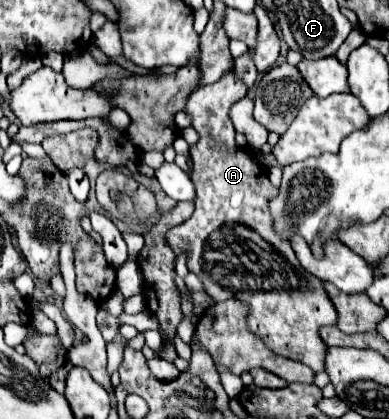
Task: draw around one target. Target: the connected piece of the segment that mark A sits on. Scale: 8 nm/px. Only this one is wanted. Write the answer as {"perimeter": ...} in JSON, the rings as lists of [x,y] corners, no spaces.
{"perimeter":[[[229,72],[225,80],[209,84],[205,88],[197,88],[189,96],[183,112],[191,116],[191,126],[199,134],[199,142],[189,148],[189,154],[193,158],[191,180],[197,192],[195,212],[185,224],[175,226],[167,232],[167,242],[175,254],[181,252],[187,254],[189,272],[193,272],[203,282],[205,292],[215,302],[235,298],[249,308],[247,310],[249,332],[253,332],[259,340],[263,340],[275,354],[303,362],[313,372],[319,372],[323,370],[323,356],[327,346],[321,344],[321,338],[317,338],[317,328],[333,326],[337,320],[337,312],[329,296],[325,296],[323,282],[301,268],[299,260],[295,258],[295,252],[291,250],[289,240],[279,236],[279,232],[275,230],[269,202],[277,196],[279,188],[275,188],[269,182],[267,170],[255,158],[251,158],[249,150],[235,142],[235,128],[231,124],[229,110],[245,94],[247,94],[245,84],[237,80],[233,72]]]}

